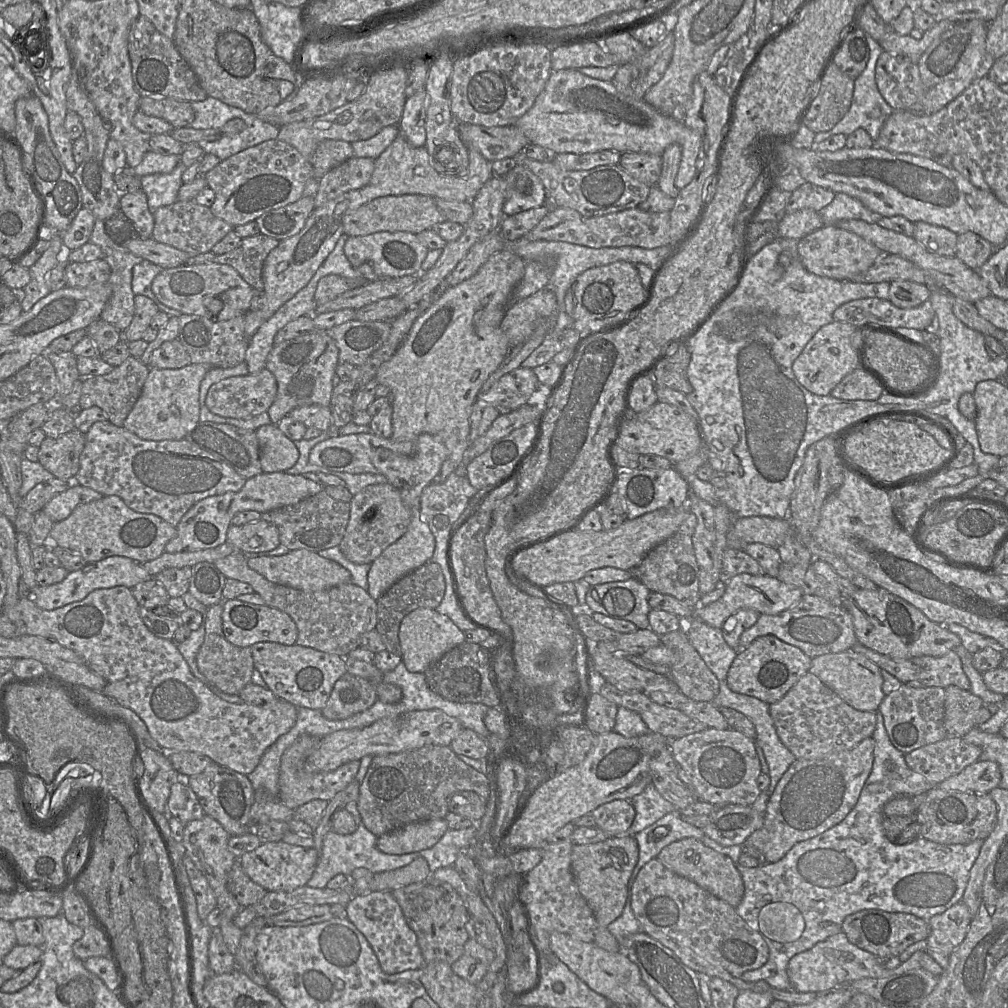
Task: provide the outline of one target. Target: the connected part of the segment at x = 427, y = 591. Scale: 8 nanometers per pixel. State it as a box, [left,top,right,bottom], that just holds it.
[376,561,446,657]

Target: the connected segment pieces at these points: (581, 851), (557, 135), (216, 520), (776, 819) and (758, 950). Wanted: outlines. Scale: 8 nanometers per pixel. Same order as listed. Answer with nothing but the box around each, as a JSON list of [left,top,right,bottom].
[[571,835,638,926],[514,69,701,190],[165,472,324,553],[744,737,875,863],[631,858,818,1005]]

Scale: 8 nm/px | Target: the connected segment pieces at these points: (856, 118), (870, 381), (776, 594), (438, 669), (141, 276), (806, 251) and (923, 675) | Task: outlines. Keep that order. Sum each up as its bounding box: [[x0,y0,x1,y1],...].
[[814,33,894,145],[830,367,882,400],[691,574,802,629],[424,642,501,708],[132,260,181,317],[797,226,883,280],[850,642,970,691]]

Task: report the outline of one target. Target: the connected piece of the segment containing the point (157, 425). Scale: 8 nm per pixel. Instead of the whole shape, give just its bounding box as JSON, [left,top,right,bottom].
[123,364,212,440]

